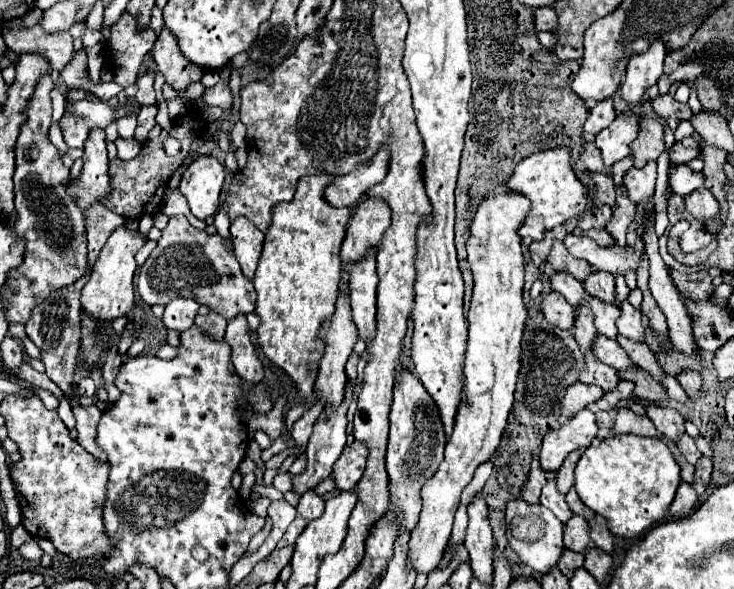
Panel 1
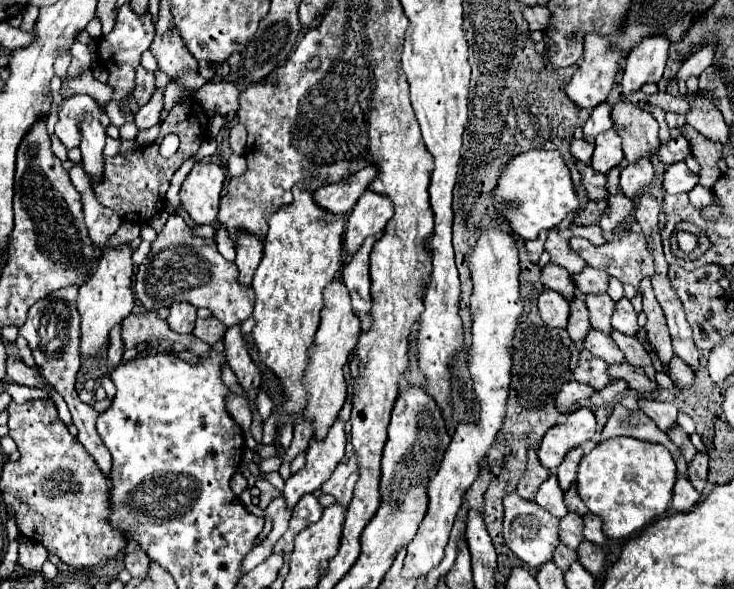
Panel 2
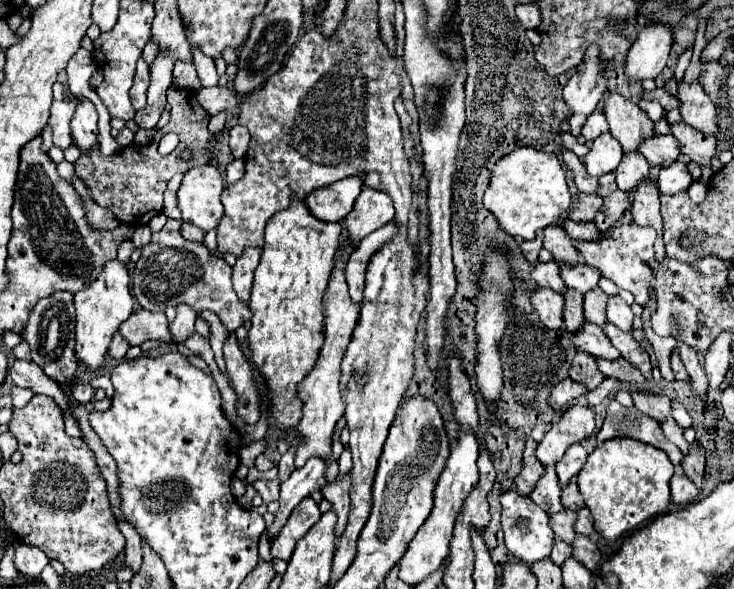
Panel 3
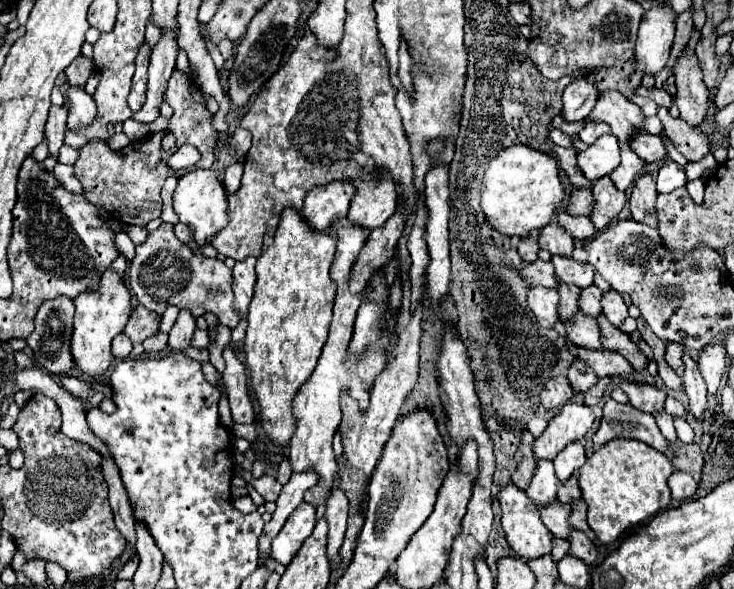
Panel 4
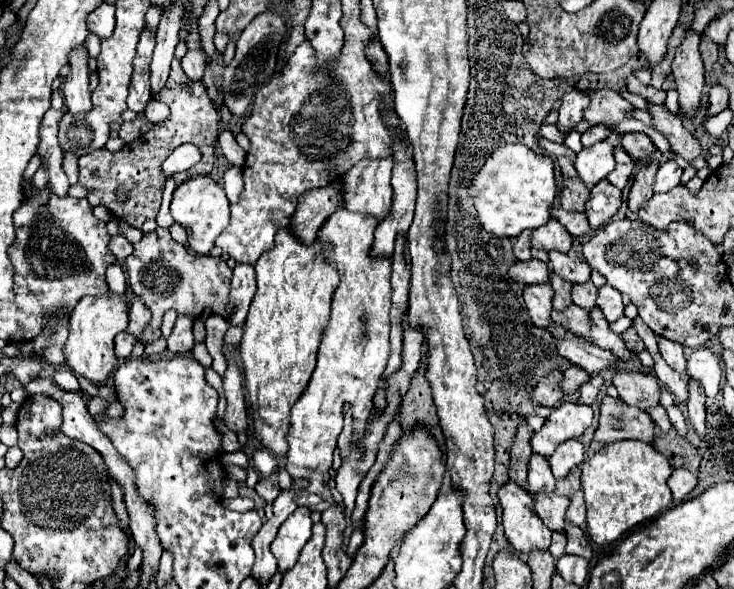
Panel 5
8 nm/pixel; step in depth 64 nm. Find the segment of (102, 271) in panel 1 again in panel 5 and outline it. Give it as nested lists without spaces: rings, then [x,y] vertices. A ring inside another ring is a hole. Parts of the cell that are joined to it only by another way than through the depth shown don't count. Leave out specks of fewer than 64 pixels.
[[[108,290],[100,296],[84,296],[70,314],[70,336],[66,342],[66,364],[80,376],[92,380],[94,384],[104,384],[106,378],[118,364],[114,356],[114,336],[124,332],[128,326],[128,302],[126,294],[116,294]]]

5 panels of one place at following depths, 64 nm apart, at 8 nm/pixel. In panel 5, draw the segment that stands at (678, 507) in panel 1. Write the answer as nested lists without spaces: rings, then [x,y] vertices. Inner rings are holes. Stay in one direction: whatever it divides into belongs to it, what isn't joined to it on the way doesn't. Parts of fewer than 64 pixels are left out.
[[[676,468],[676,470],[672,472],[672,476],[668,478],[668,486],[670,486],[670,490],[672,490],[674,500],[676,500],[676,502],[682,502],[682,500],[694,490],[694,486],[696,486],[696,476],[690,474],[690,472],[686,472],[684,468]]]

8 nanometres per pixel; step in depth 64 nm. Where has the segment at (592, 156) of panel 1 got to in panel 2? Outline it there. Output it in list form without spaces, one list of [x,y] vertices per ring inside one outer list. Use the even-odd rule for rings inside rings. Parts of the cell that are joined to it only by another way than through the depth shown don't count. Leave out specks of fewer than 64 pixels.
[[[572,140],[572,154],[576,156],[576,160],[580,160],[580,162],[590,166],[592,154],[594,154],[594,146],[588,140]]]

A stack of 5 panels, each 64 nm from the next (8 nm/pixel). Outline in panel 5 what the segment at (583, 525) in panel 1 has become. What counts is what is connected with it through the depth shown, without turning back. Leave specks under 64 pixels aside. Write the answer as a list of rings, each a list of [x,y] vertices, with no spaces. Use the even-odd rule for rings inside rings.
[[[540,492],[534,496],[536,500],[536,514],[552,532],[564,532],[564,516],[568,510],[570,500],[566,496],[558,496],[556,492]]]

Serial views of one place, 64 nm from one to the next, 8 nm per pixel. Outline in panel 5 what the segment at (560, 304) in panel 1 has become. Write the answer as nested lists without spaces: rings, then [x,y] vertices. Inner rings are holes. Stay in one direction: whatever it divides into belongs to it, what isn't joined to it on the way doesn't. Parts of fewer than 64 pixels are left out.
[[[530,284],[524,288],[524,302],[532,316],[532,322],[540,328],[548,328],[552,324],[552,298],[554,290],[550,284]]]

